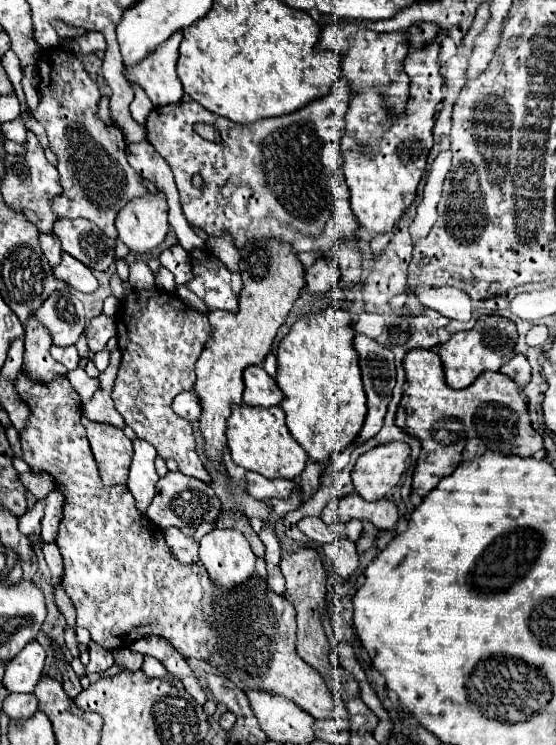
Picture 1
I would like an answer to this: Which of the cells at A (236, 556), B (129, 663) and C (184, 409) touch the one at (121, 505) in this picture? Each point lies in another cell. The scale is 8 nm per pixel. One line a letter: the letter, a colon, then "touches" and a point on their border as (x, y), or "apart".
A: touches (217, 587)
B: touches (119, 648)
C: apart

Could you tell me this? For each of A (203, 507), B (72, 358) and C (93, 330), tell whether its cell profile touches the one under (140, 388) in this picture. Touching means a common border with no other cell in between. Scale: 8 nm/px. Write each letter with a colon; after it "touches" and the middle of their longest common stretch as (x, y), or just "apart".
A: touches (193, 477)
B: apart
C: touches (116, 326)

